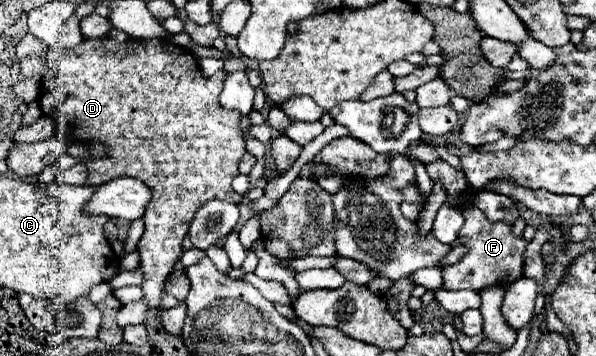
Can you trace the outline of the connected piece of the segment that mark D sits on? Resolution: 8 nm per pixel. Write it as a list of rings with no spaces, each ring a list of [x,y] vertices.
[[[94,38],[94,40],[82,40],[76,48],[72,50],[64,50],[62,54],[58,54],[58,68],[52,76],[46,78],[48,74],[48,60],[52,58],[52,52],[48,50],[44,56],[30,56],[30,58],[24,58],[20,60],[20,70],[24,76],[36,76],[40,74],[40,82],[42,76],[42,90],[40,86],[39,98],[36,98],[41,106],[41,110],[44,115],[50,116],[54,122],[56,122],[56,130],[60,134],[66,134],[66,136],[72,136],[74,140],[80,140],[80,142],[98,142],[98,144],[104,144],[108,150],[102,158],[92,158],[86,162],[86,168],[88,168],[88,180],[84,182],[86,185],[102,185],[110,180],[119,177],[132,177],[140,182],[144,182],[150,192],[152,192],[152,200],[148,202],[146,210],[144,210],[144,234],[138,242],[138,252],[140,252],[140,268],[144,272],[144,282],[142,282],[142,290],[144,290],[144,298],[148,300],[148,306],[150,310],[158,312],[160,310],[160,298],[164,294],[164,282],[168,278],[168,274],[174,270],[174,266],[178,264],[178,254],[182,252],[182,240],[184,236],[188,234],[188,226],[190,222],[194,220],[194,214],[198,212],[198,208],[208,202],[208,200],[226,200],[226,202],[232,202],[232,204],[240,204],[242,202],[242,196],[238,192],[232,190],[232,180],[234,176],[238,176],[238,164],[242,160],[242,156],[246,154],[246,142],[240,134],[240,128],[238,128],[238,120],[240,120],[240,112],[232,112],[232,110],[226,110],[224,106],[220,106],[218,102],[218,96],[224,88],[224,80],[226,80],[226,72],[224,70],[218,70],[214,76],[204,76],[202,70],[198,68],[198,60],[188,52],[188,50],[180,50],[180,46],[172,44],[172,42],[160,42],[160,40],[128,40],[128,42],[116,42],[116,40],[110,40],[110,38]]]

